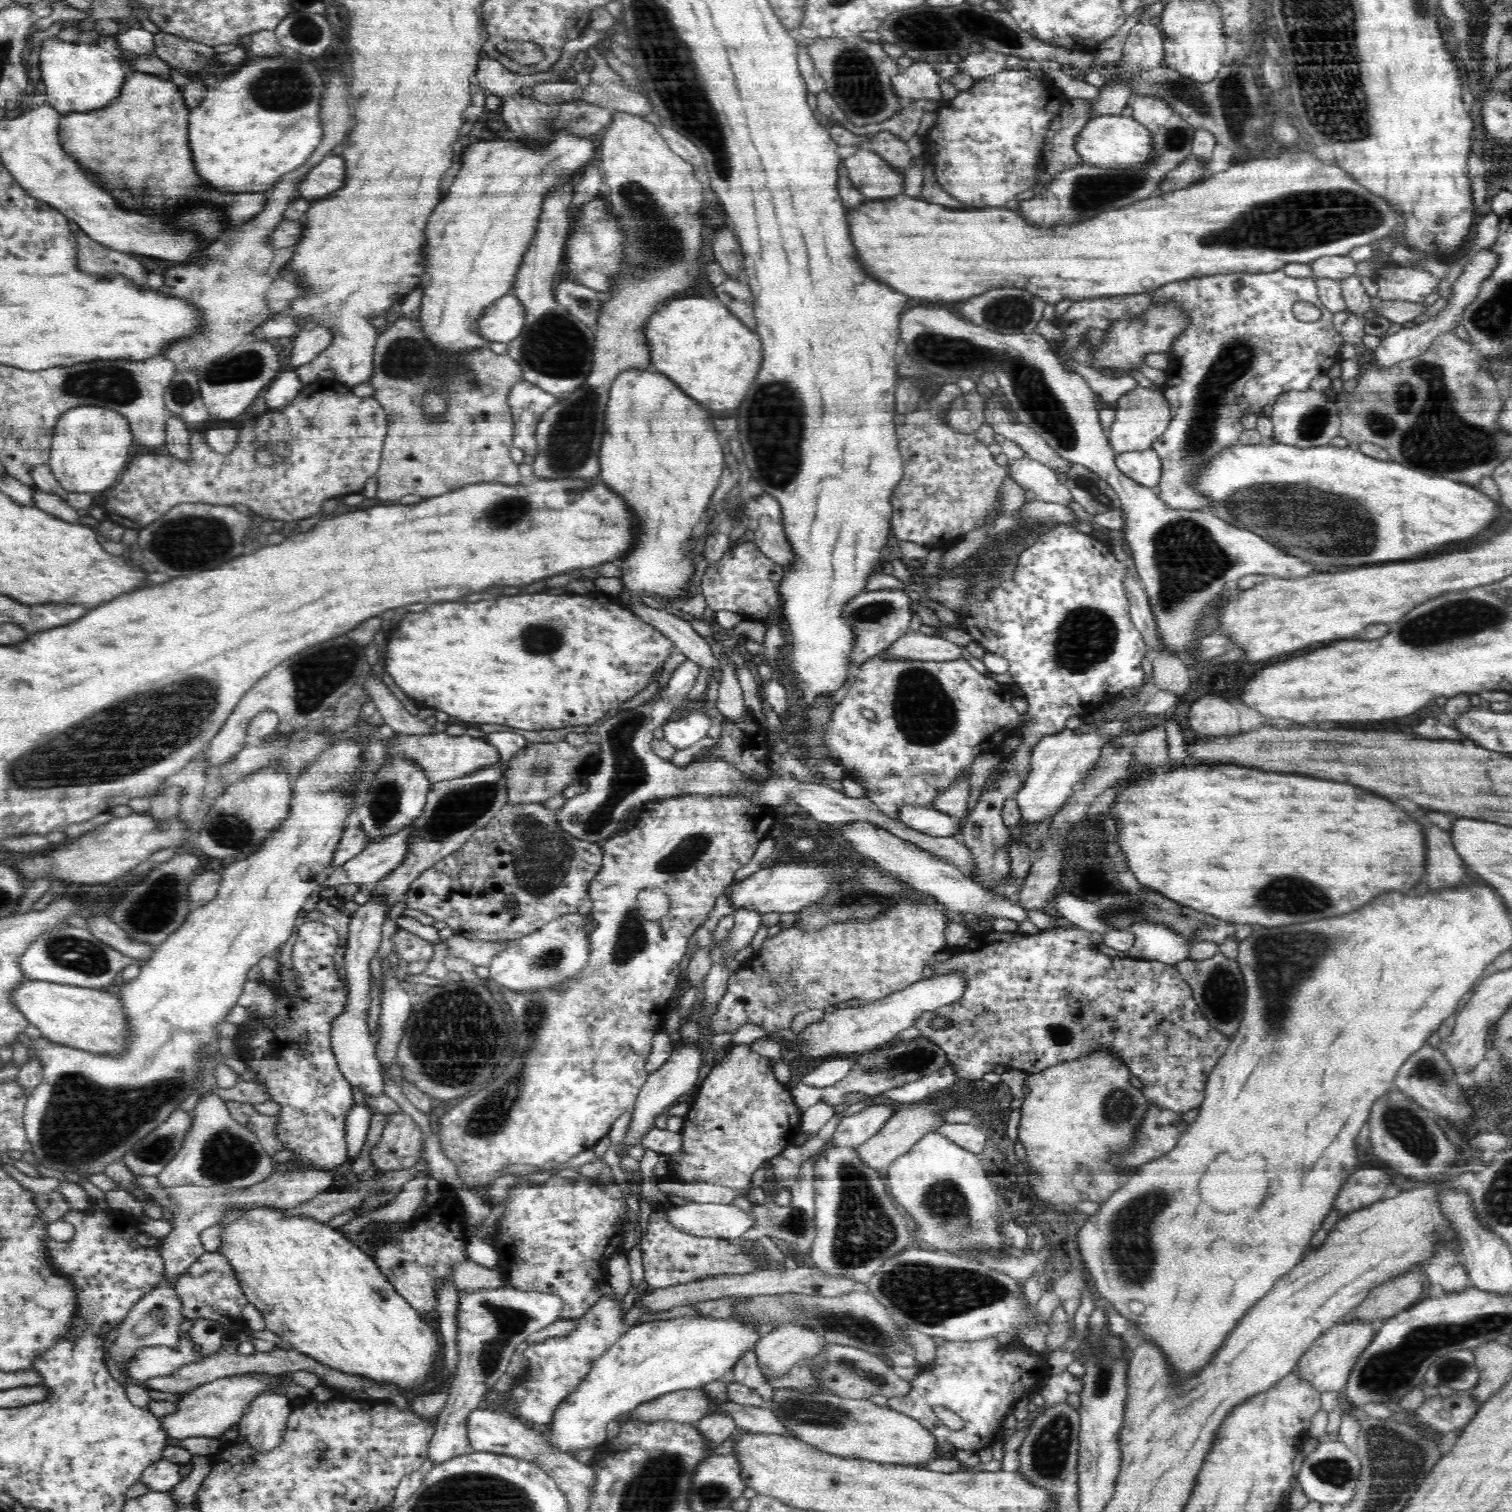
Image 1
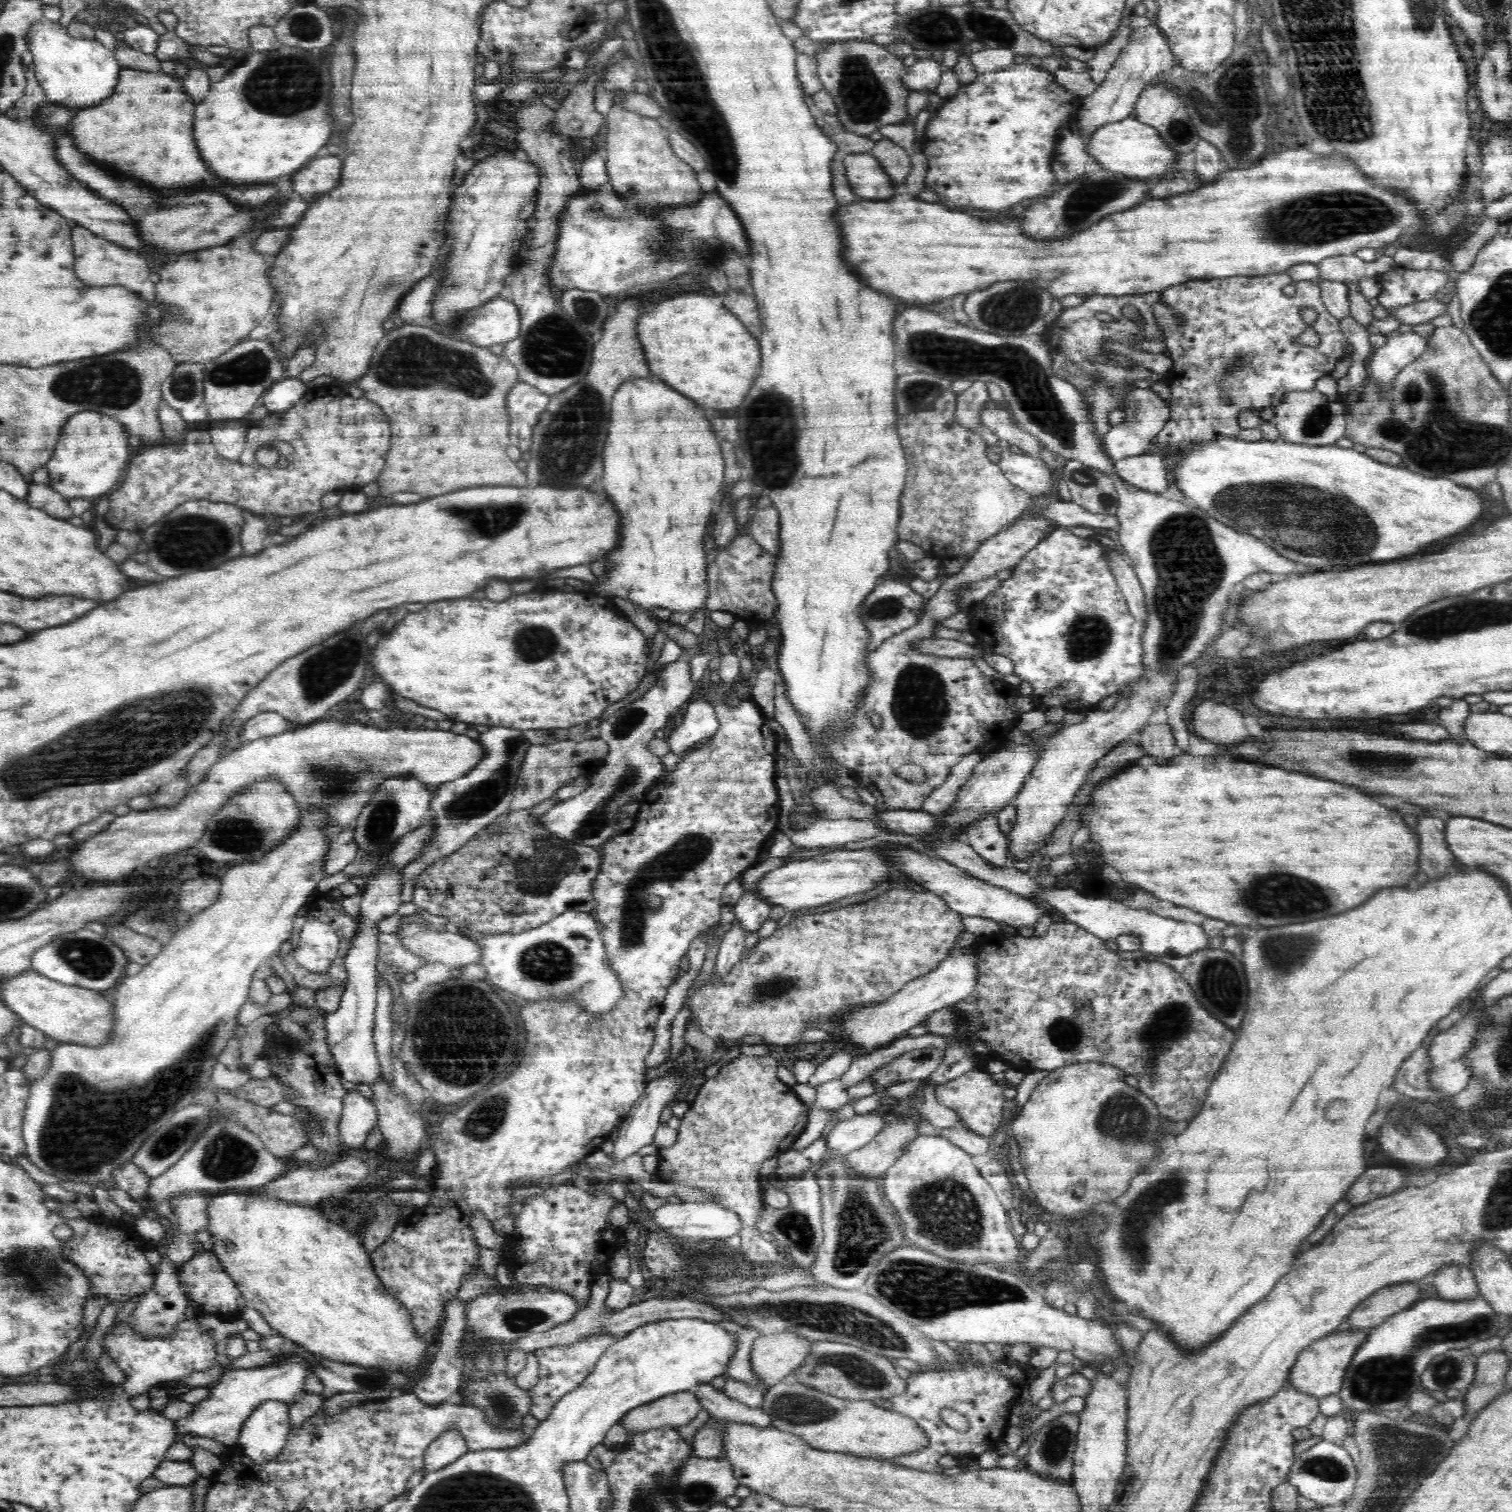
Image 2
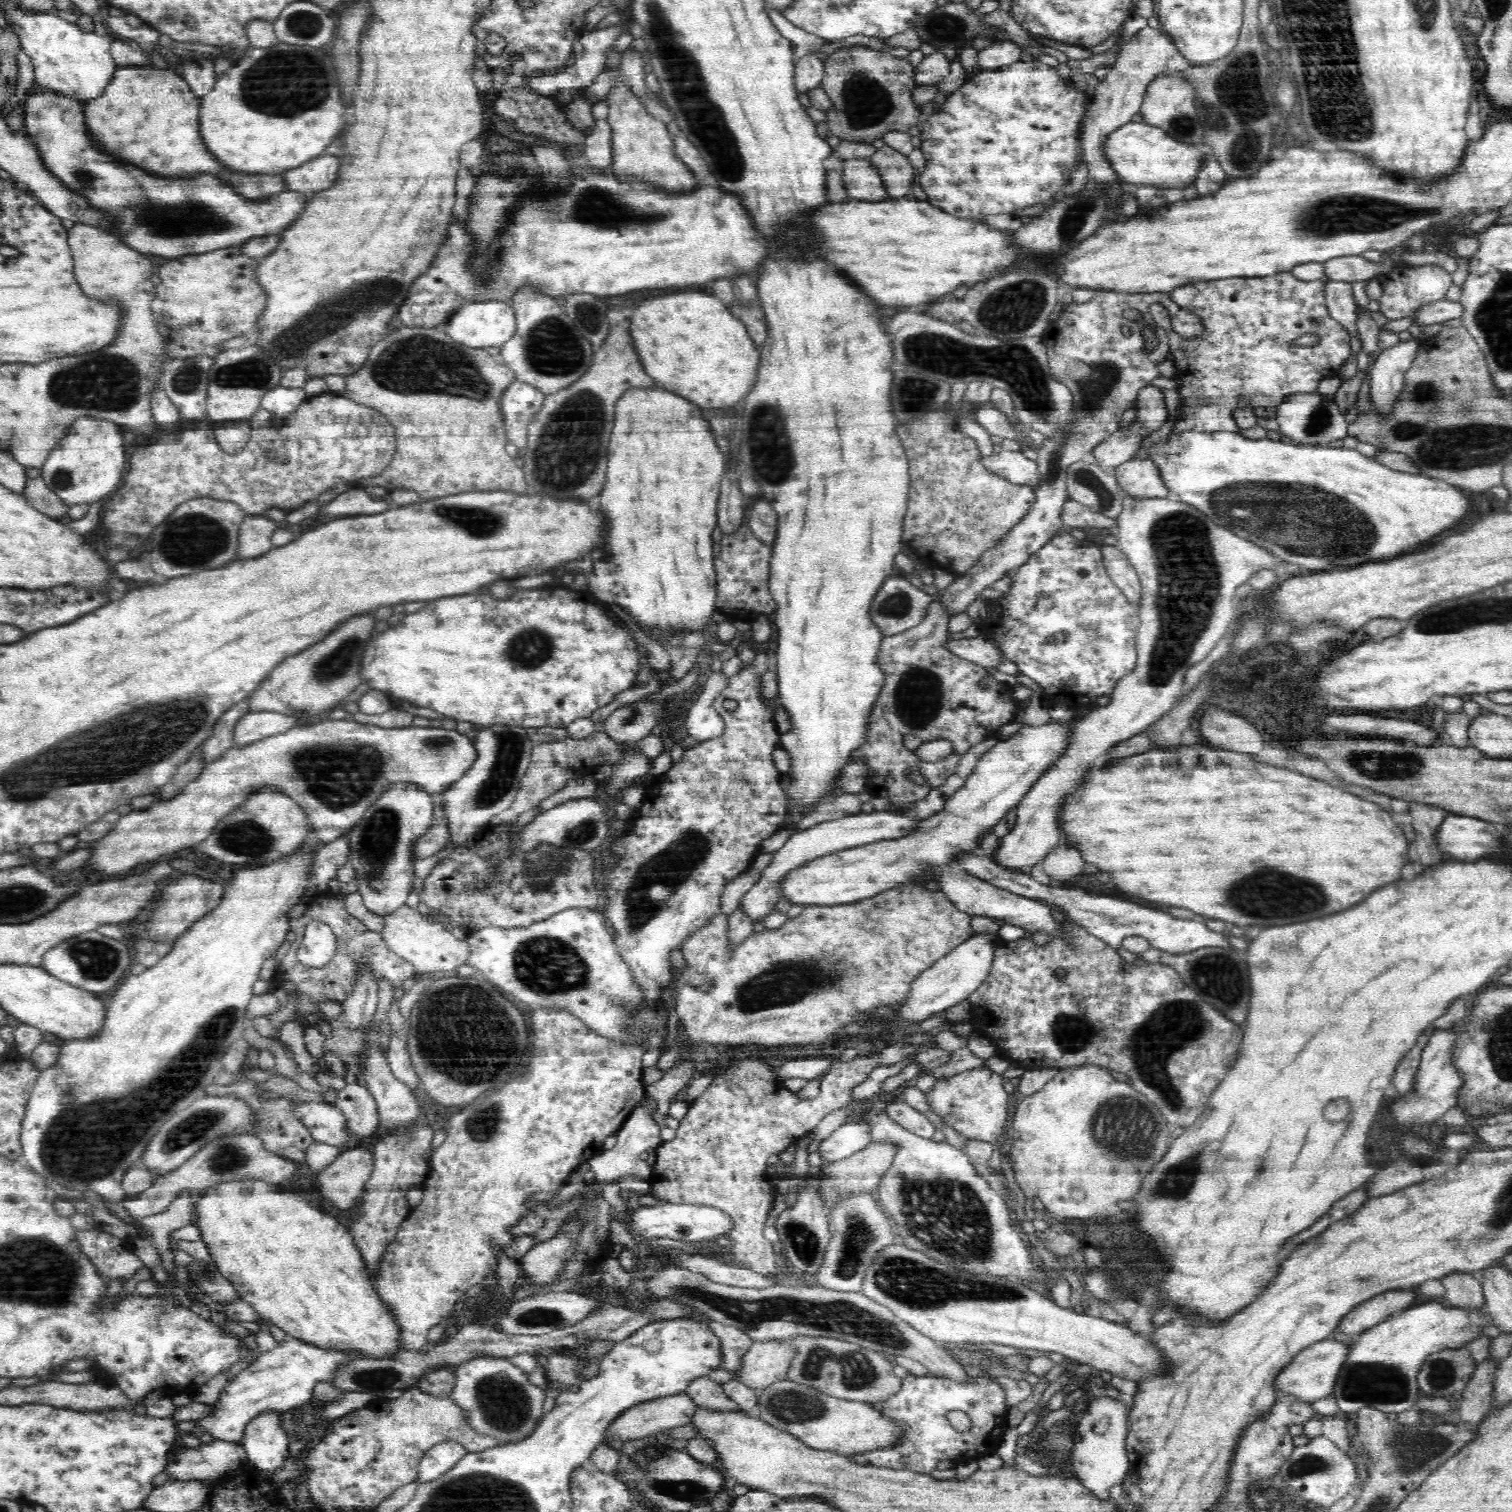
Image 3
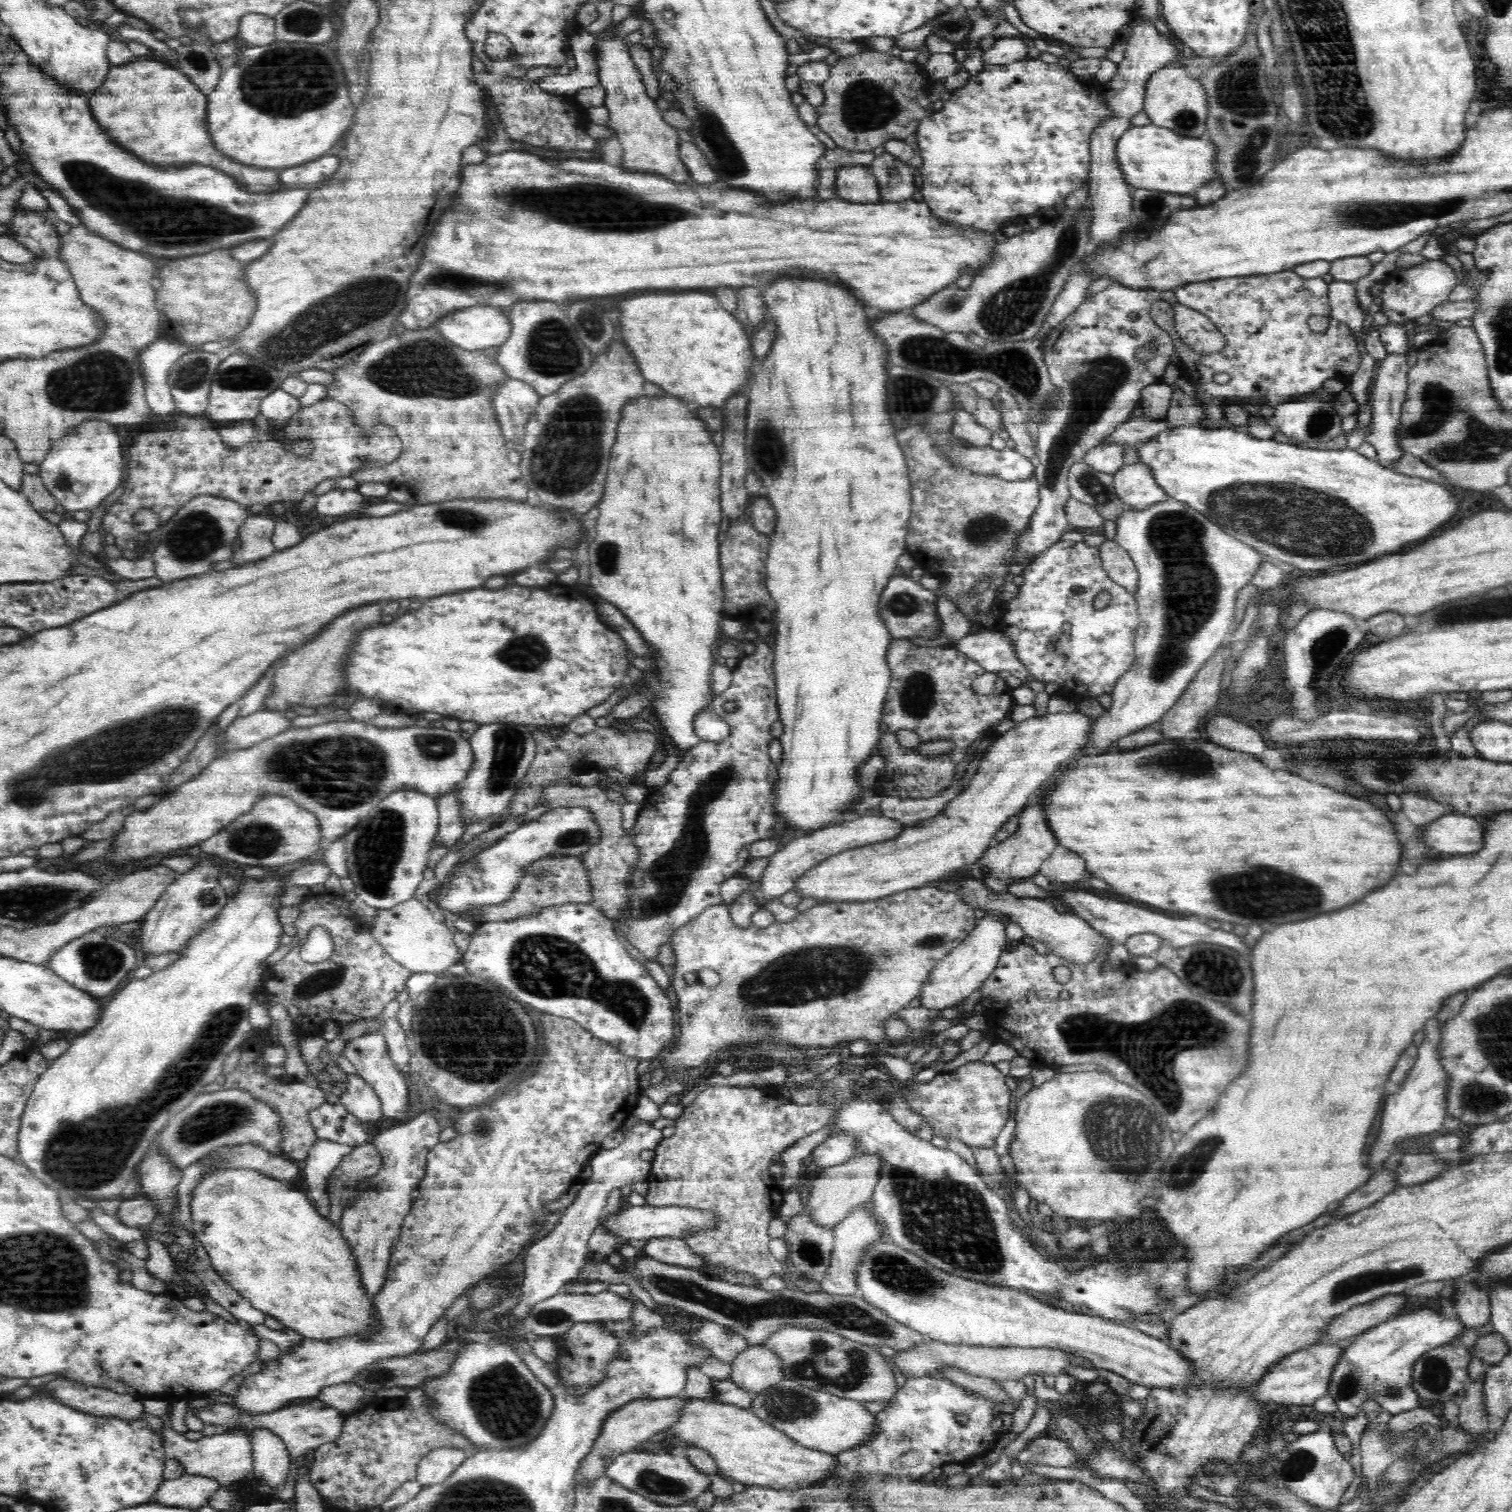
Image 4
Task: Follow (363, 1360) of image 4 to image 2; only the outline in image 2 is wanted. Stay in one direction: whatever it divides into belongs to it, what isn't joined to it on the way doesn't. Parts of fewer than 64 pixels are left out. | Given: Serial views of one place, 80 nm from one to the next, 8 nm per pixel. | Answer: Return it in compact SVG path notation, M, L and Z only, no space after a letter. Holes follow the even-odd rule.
M744 681L736 683L733 688L737 692L742 692L744 698L735 706L728 707L728 705L716 705L715 713L716 718L720 721L720 728L710 741L699 745L692 750L686 752L686 756L676 765L674 770L671 770L671 775L663 780L663 783L656 788L654 798L647 796L646 804L642 804L642 816L640 811L635 814L635 823L630 823L631 826L626 827L619 832L615 837L612 837L608 842L605 842L600 851L602 854L601 868L592 884L592 896L598 902L598 908L595 908L598 914L598 920L602 922L604 930L602 930L602 939L604 939L604 947L606 947L607 958L609 964L619 974L621 984L625 996L619 1001L616 1009L600 1019L594 1017L580 1009L578 1001L564 1001L554 1002L554 1000L542 1000L536 1004L522 1004L520 1016L526 1022L526 1048L524 1048L524 1058L522 1064L508 1076L504 1078L500 1084L494 1084L490 1088L486 1088L484 1092L480 1092L478 1096L472 1097L470 1102L463 1102L460 1108L454 1112L450 1112L443 1122L440 1124L439 1133L429 1141L432 1141L432 1148L436 1157L435 1174L431 1180L433 1184L432 1193L429 1195L429 1201L425 1206L416 1207L408 1216L408 1218L401 1221L396 1225L394 1232L389 1237L389 1240L384 1245L378 1246L372 1254L370 1254L373 1267L375 1268L376 1276L380 1276L379 1280L384 1280L384 1288L388 1288L388 1292L392 1292L392 1296L396 1296L396 1300L403 1304L404 1308L408 1309L411 1314L411 1323L416 1324L415 1332L420 1332L420 1336L424 1336L431 1328L440 1326L440 1319L444 1315L444 1308L450 1300L454 1300L457 1296L462 1282L466 1280L468 1274L472 1274L474 1270L481 1268L480 1261L478 1261L478 1245L474 1229L470 1225L470 1213L474 1210L479 1210L490 1223L502 1216L510 1214L510 1204L512 1204L512 1184L516 1180L522 1178L544 1178L544 1176L556 1176L562 1174L564 1168L568 1168L570 1164L582 1160L588 1154L594 1154L596 1150L601 1150L601 1144L604 1144L613 1131L619 1128L627 1114L632 1109L632 1106L644 1094L646 1084L646 1056L653 1047L655 1040L655 1029L658 1022L659 1014L664 1008L664 1002L668 988L674 984L674 980L678 980L678 972L682 972L678 968L678 962L682 956L687 956L690 944L694 942L694 938L708 930L716 923L720 922L720 908L722 908L722 901L720 896L726 888L728 882L738 879L746 869L752 867L758 858L761 849L764 848L766 840L777 830L778 818L780 818L780 805L778 805L778 789L776 789L776 756L778 755L778 739L772 731L769 719L760 711L760 707L752 699L751 694L748 693L748 686L744 685ZM648 896L657 896L659 898L659 906L657 911L652 911L648 907ZM297 1346L294 1350L282 1351L277 1359L270 1363L269 1365L260 1365L257 1367L246 1367L243 1369L228 1370L224 1375L220 1377L220 1382L216 1384L214 1382L214 1388L212 1388L212 1396L202 1402L202 1404L194 1404L194 1412L188 1416L188 1418L182 1418L182 1420L174 1420L173 1426L176 1427L176 1434L194 1434L195 1436L204 1436L207 1438L212 1438L218 1442L222 1442L222 1445L231 1447L239 1442L240 1428L244 1426L246 1418L249 1414L252 1414L256 1407L262 1404L262 1400L279 1400L280 1402L285 1402L286 1404L292 1405L301 1396L307 1394L307 1390L304 1388L304 1378L306 1376L314 1375L314 1369L310 1369L310 1359L308 1356L314 1357L316 1359L318 1356L309 1353L308 1351Z

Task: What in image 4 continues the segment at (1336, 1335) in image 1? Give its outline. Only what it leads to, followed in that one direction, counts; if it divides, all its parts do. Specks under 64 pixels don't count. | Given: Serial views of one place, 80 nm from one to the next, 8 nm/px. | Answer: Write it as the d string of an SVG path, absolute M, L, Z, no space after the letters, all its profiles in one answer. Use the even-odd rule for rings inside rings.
M1317 1344L1308 1349L1300 1349L1279 1360L1270 1371L1263 1376L1258 1387L1251 1390L1251 1396L1263 1402L1276 1404L1308 1404L1311 1406L1315 1400L1327 1394L1328 1385L1331 1383L1331 1374L1339 1356L1344 1352L1344 1344Z

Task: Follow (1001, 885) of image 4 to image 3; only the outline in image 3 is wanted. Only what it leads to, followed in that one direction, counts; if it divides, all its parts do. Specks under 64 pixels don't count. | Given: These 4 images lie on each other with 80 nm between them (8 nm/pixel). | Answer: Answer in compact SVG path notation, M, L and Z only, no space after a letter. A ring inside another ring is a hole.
M1126 494L1122 497L1121 514L1116 520L1114 533L1118 540L1117 546L1135 568L1143 594L1138 608L1140 626L1135 640L1138 656L1135 670L1119 680L1105 707L1093 709L1092 714L1087 714L1086 718L1076 722L1056 762L1048 765L1029 787L1028 792L1021 797L1016 808L1016 824L1000 840L996 856L990 856L1004 868L1029 872L1030 867L1041 862L1056 846L1066 842L1064 834L1058 830L1058 812L1062 800L1076 790L1082 776L1094 766L1096 758L1104 756L1120 741L1146 732L1153 723L1174 708L1181 699L1184 676L1188 668L1202 662L1216 648L1227 631L1235 626L1237 616L1234 593L1237 588L1259 570L1276 570L1278 566L1278 557L1268 550L1244 537L1236 536L1226 528L1216 526L1200 510L1173 497L1132 498Z

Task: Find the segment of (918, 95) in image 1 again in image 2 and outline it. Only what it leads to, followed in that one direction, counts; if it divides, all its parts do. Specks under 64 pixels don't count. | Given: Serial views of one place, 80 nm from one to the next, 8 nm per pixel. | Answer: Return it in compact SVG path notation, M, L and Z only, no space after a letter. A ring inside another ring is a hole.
M936 58L918 59L916 64L907 68L908 75L904 76L904 87L908 90L928 90L935 92L940 77L943 75L943 64Z

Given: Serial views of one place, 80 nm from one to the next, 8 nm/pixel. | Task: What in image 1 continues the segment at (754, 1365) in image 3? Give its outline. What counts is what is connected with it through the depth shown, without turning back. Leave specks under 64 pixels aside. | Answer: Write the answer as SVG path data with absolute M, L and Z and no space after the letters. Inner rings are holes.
M782 1324L759 1340L755 1353L766 1378L781 1375L797 1361L818 1355L826 1345L821 1336L801 1324Z

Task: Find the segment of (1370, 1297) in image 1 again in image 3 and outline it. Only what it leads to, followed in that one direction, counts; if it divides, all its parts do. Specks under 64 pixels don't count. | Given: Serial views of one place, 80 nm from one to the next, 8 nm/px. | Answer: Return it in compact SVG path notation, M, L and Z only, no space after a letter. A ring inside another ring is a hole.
M1410 1288L1389 1289L1376 1294L1355 1306L1338 1324L1338 1330L1349 1336L1356 1337L1366 1329L1375 1327L1396 1312L1402 1312L1406 1306L1414 1302L1414 1292Z

